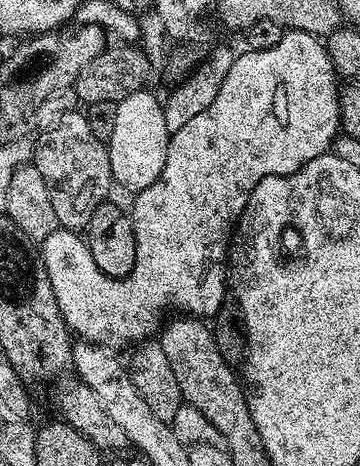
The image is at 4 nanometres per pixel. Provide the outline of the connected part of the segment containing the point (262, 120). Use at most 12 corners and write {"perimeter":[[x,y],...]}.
{"perimeter":[[317,35],[237,53],[130,205],[105,274],[75,230],[38,246],[69,330],[140,344],[208,320],[250,192],[333,149]]}

